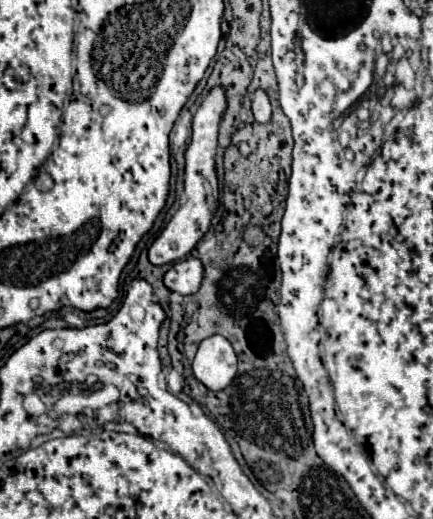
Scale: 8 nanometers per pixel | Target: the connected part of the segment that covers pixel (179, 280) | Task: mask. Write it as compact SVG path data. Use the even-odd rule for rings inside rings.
M186 258L176 264L164 274L164 286L170 292L178 292L182 296L194 294L202 282L202 264L196 258Z

